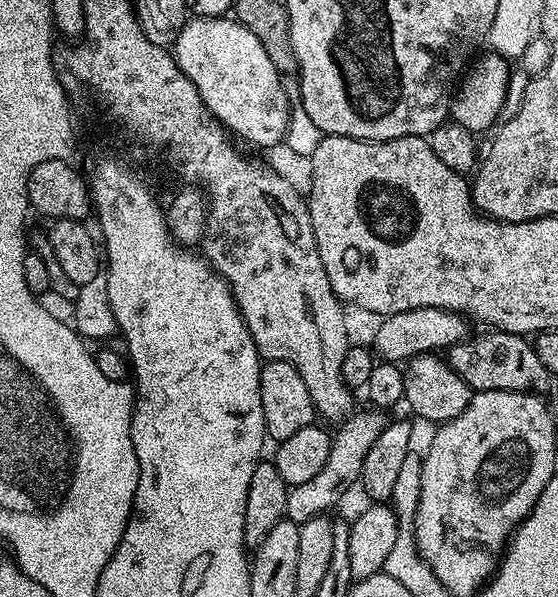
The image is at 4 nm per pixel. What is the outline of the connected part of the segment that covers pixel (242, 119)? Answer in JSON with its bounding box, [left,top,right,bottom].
[171,18,290,150]

